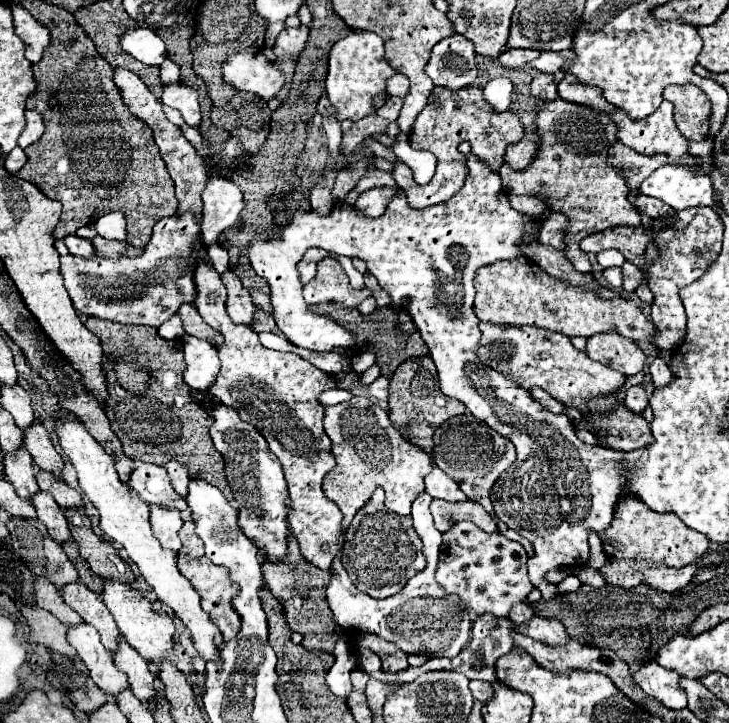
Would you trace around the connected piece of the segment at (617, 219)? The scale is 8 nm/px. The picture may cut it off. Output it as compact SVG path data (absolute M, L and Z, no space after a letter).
M557 99L539 109L537 131L541 133L541 153L537 153L537 161L533 161L525 173L517 173L515 169L509 169L509 165L503 165L499 169L503 191L545 199L549 211L565 213L569 223L563 229L563 253L579 273L591 273L589 257L579 249L581 239L607 229L609 225L635 227L641 223L637 209L627 201L629 187L623 173L605 165L605 149L617 143L615 125L609 117L593 113L593 109L581 109L579 105L569 105L567 101Z

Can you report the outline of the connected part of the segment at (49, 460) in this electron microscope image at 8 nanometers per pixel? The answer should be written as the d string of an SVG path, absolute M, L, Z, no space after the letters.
M33 421L31 427L25 431L23 437L23 445L27 447L27 451L31 453L33 461L43 469L43 471L51 471L61 475L63 469L63 459L61 455L55 451L45 427L39 421Z

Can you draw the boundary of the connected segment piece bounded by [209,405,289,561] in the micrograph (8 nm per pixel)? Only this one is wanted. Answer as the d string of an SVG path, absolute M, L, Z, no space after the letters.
M217 405L211 415L215 421L209 433L217 451L225 459L225 477L239 505L241 531L259 547L265 557L273 557L273 561L277 561L277 557L285 557L285 537L289 535L289 507L285 505L285 479L281 463L269 451L263 435L253 425L241 421L237 411Z

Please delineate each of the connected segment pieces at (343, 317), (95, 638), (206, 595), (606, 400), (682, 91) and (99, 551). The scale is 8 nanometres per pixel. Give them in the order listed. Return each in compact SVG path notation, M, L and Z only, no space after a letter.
M329 303L327 311L325 311L331 319L335 319L339 325L343 325L349 333L353 333L357 337L357 345L355 351L373 351L377 355L377 365L381 367L381 375L391 377L395 373L395 369L413 357L425 357L427 349L425 343L421 341L421 335L415 331L413 335L403 335L397 329L397 315L393 313L391 307L383 307L383 309L375 309L369 315L361 315L357 309L353 307L345 307L339 303Z
M75 625L67 629L67 641L77 649L79 659L87 665L91 679L105 691L107 695L117 695L119 689L127 689L127 677L121 673L115 663L111 653L101 645L97 629L91 625Z
M187 519L185 525L181 527L179 531L179 537L181 537L181 543L183 543L183 549L177 553L177 565L179 565L179 571L183 577L189 579L189 583L193 585L193 589L199 593L201 597L201 609L205 609L205 613L209 615L211 623L215 623L223 635L225 641L233 639L237 633L239 633L239 627L241 627L241 621L237 617L237 613L233 613L233 607L229 605L229 599L233 595L237 595L237 585L233 585L229 581L229 571L225 567L219 567L219 565L213 565L205 553L203 553L203 545L201 545L201 539L195 535L195 529L193 529L193 521Z
M597 395L597 397L589 399L583 419L589 421L591 433L599 439L599 443L603 447L611 447L617 451L633 451L633 449L653 443L649 423L641 415L633 413L631 409L625 409L625 403L619 403L617 395Z
M667 85L663 91L663 99L671 101L675 111L673 111L673 119L677 129L681 131L681 135L685 139L691 141L703 141L709 135L709 117L711 117L711 105L707 95L695 87L695 85Z
M65 509L65 517L79 547L79 555L89 563L95 575L103 579L119 579L123 583L135 581L131 565L117 555L115 547L107 539L91 529L91 521L83 509Z

